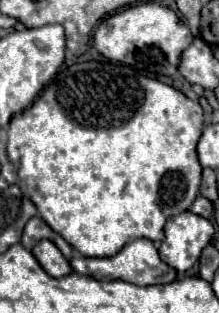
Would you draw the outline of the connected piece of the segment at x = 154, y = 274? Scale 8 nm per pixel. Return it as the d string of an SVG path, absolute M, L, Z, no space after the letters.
M136 239L128 245L124 245L114 257L106 257L106 259L74 255L70 259L70 265L76 273L96 275L96 279L124 279L124 281L130 281L136 285L164 285L164 283L176 281L176 271L160 259L158 249L152 245L150 239Z

